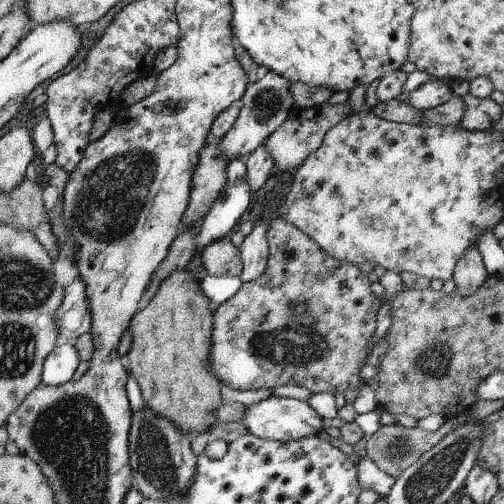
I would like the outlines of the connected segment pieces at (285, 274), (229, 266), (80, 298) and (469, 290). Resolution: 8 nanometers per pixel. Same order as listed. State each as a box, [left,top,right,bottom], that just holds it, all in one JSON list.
[[212,216,378,398],[201,236,243,277],[56,277,91,343],[453,246,490,297]]

